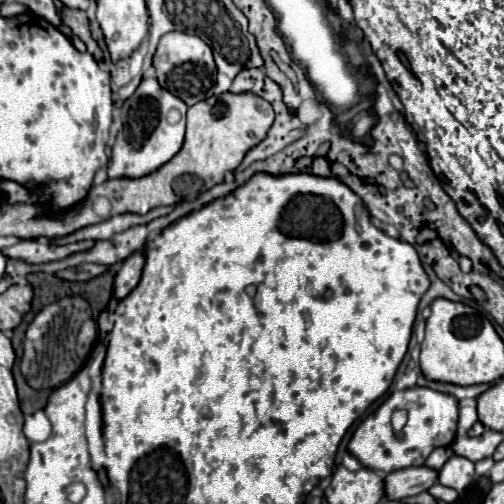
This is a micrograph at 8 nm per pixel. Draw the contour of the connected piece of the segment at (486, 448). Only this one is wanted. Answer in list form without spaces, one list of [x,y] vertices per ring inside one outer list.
[[[486,430],[482,436],[478,438],[470,438],[470,436],[458,436],[454,440],[456,444],[452,444],[452,452],[456,456],[464,456],[470,462],[478,462],[482,458],[490,458],[496,450],[496,446],[502,442],[502,432],[494,432],[494,430]]]

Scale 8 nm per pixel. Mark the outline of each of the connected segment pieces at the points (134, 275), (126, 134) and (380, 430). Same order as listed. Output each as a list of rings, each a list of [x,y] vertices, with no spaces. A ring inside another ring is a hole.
[[[138,252],[132,254],[126,262],[122,262],[122,268],[118,270],[116,280],[114,280],[114,296],[116,296],[116,300],[122,300],[132,292],[132,288],[140,282],[142,268],[144,268],[144,256],[138,254]]]
[[[156,78],[142,80],[136,92],[122,106],[122,130],[112,146],[108,178],[142,178],[172,160],[184,144],[186,110],[188,106],[170,92],[162,90]],[[172,116],[176,116],[176,120],[170,120]]]
[[[420,386],[392,392],[374,414],[370,414],[366,420],[360,422],[360,426],[356,428],[348,444],[348,450],[352,456],[358,458],[362,466],[376,472],[384,472],[384,474],[390,474],[394,470],[402,470],[408,466],[422,466],[434,448],[452,444],[456,436],[456,422],[458,422],[458,402],[448,394],[442,394],[430,388],[420,388]],[[394,408],[408,410],[404,440],[394,440],[394,434],[392,434],[390,414]]]

